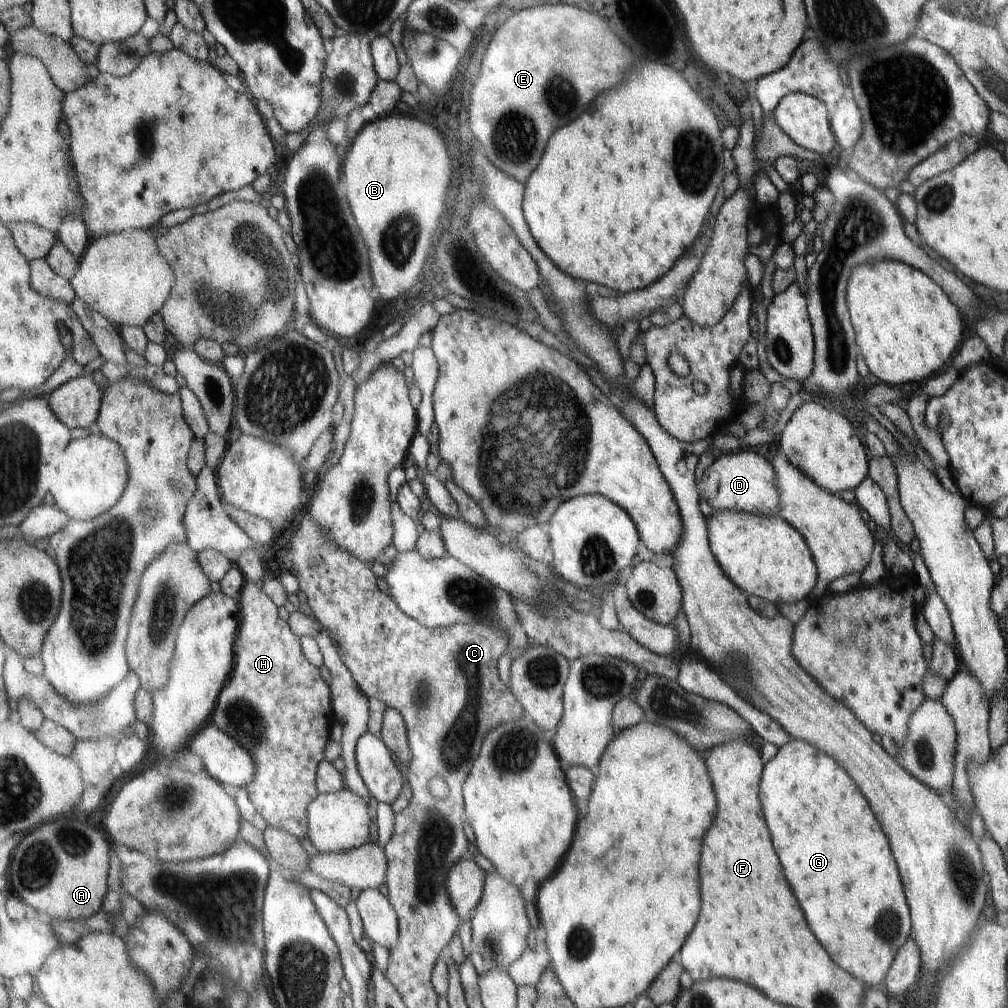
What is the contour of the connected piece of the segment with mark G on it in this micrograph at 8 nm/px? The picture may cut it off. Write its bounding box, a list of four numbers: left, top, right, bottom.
[759,738,911,989]

